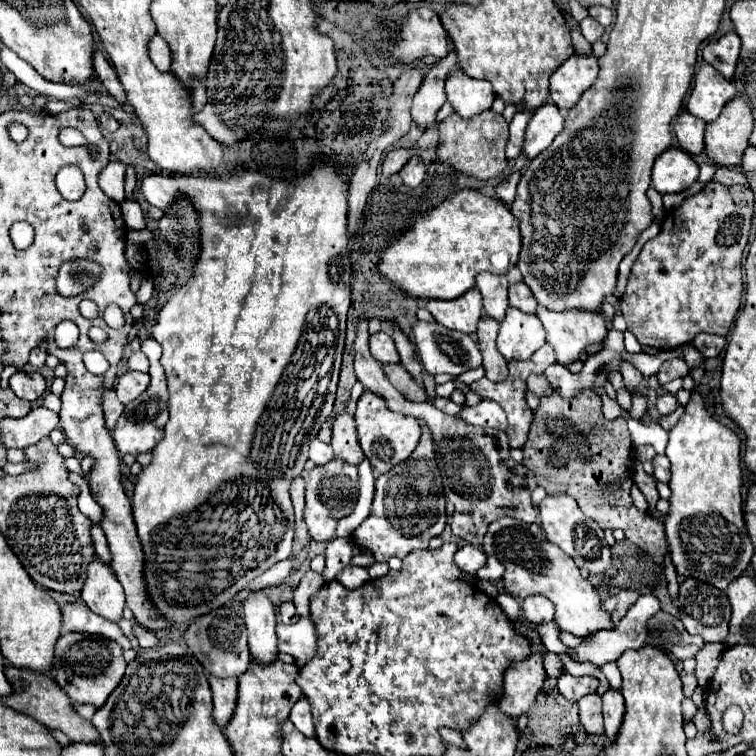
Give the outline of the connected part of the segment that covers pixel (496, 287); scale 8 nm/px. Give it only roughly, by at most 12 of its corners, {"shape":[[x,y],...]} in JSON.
{"shape":[[479,273],[485,315],[501,321],[509,307],[507,277]]}

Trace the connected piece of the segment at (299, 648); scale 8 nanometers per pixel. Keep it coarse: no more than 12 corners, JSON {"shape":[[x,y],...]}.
{"shape":[[309,617],[279,623],[279,651],[303,667],[315,655],[317,637]]}

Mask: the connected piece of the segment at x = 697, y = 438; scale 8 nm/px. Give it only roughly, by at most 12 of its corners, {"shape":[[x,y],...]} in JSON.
{"shape":[[693,393],[669,431],[665,537],[681,579],[751,563],[739,437]]}

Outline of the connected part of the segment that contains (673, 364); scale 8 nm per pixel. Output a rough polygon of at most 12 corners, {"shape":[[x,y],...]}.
{"shape":[[683,359],[665,361],[657,373],[661,385],[689,375]]}

